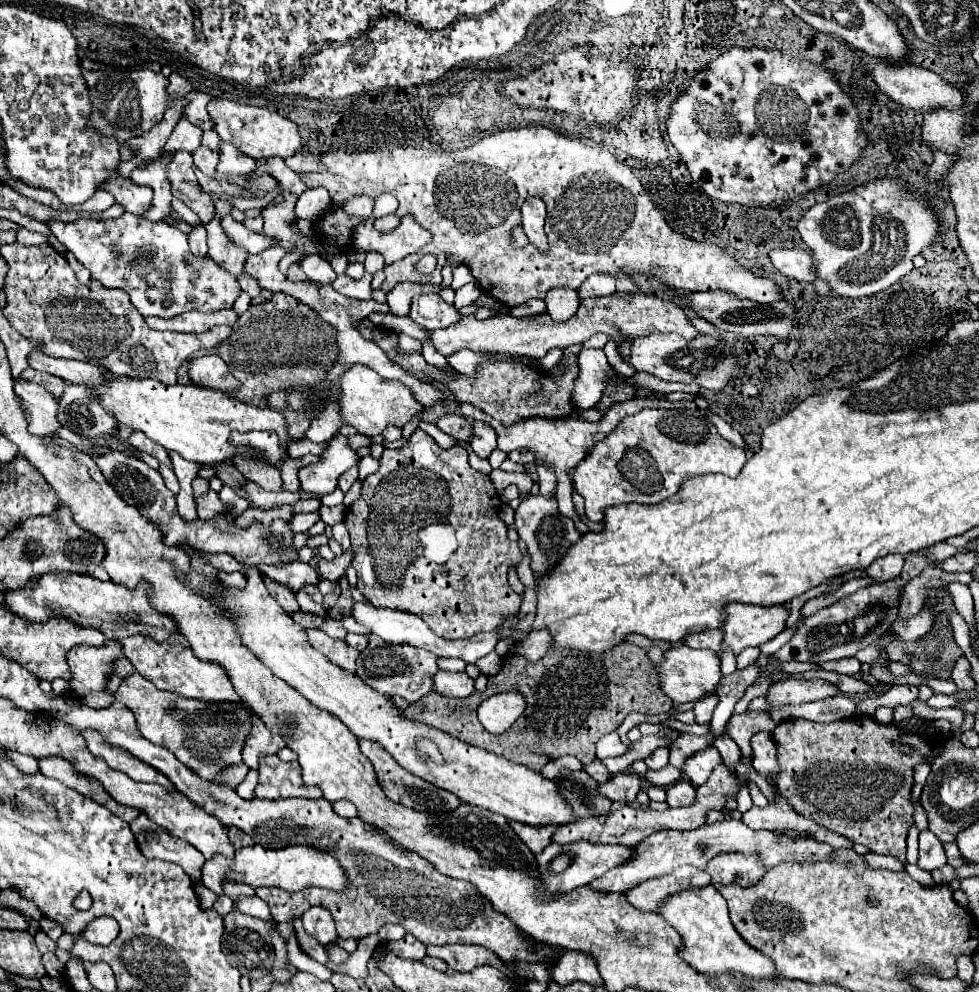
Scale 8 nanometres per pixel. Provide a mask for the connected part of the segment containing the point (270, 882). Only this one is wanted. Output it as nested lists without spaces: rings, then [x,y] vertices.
[[[255,844],[251,848],[237,850],[233,860],[217,854],[211,860],[205,862],[201,882],[209,890],[213,890],[215,894],[223,894],[223,882],[225,880],[245,882],[253,888],[275,886],[275,888],[281,888],[281,890],[287,890],[287,892],[297,892],[297,890],[311,888],[311,886],[329,888],[329,890],[335,890],[335,892],[347,890],[347,876],[345,876],[345,870],[341,868],[339,860],[333,854],[329,854],[327,850],[319,850],[319,848],[305,846],[305,844],[285,846],[285,848],[279,848],[279,850],[269,850],[269,848]]]

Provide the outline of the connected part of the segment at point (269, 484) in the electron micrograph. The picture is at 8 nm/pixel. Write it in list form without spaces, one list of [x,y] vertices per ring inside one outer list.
[[[235,458],[235,466],[247,480],[259,484],[265,490],[277,492],[283,488],[281,474],[275,466],[259,466],[259,462],[247,462],[247,458]]]

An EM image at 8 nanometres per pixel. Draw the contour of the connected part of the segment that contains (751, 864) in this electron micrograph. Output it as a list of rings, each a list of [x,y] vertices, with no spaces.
[[[719,854],[707,864],[707,872],[711,874],[713,882],[719,882],[719,884],[751,886],[759,882],[765,874],[765,868],[759,862],[761,860],[755,856]]]

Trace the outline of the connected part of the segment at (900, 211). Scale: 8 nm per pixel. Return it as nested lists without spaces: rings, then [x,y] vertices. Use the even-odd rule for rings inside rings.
[[[881,178],[815,204],[799,220],[797,230],[811,248],[815,272],[843,298],[877,294],[913,270],[913,256],[927,248],[939,230],[925,196],[907,190],[895,178]]]

